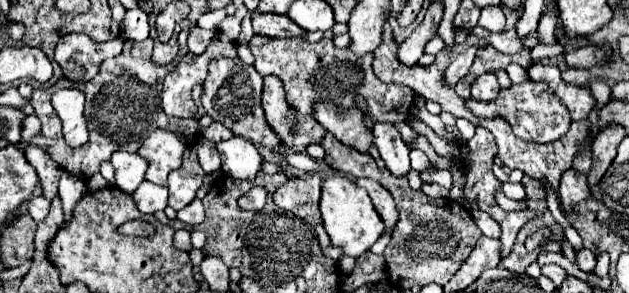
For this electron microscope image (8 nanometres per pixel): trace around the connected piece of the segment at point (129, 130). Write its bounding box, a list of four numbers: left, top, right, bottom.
[18,28,206,178]

